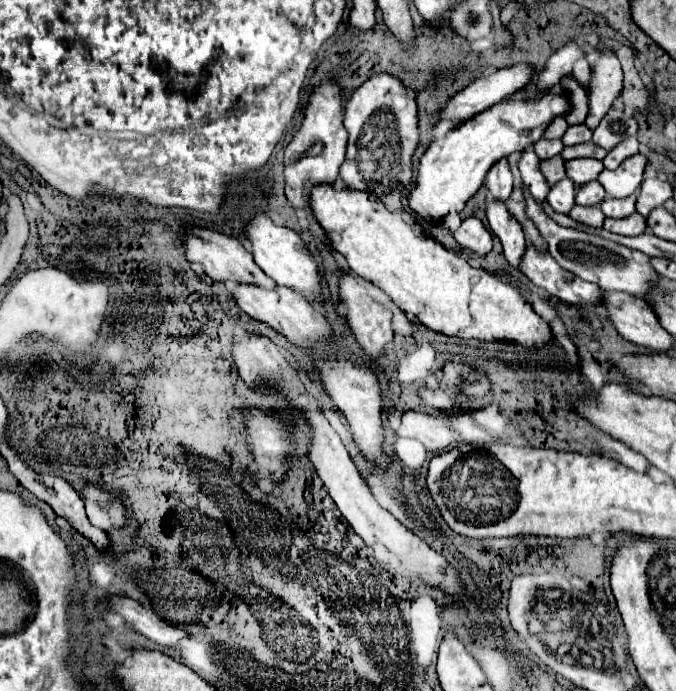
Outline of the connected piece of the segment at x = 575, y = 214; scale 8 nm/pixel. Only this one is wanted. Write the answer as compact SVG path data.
M574 206L572 212L570 212L570 218L580 222L580 224L586 224L586 226L592 226L592 228L602 228L604 224L604 218L602 216L602 210L600 208L584 208L584 206Z

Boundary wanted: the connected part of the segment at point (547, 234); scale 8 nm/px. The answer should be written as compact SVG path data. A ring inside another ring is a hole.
M526 188L522 192L524 192L526 204L528 204L528 208L526 208L528 218L536 224L536 228L540 230L540 234L548 242L550 256L562 268L566 268L568 272L574 272L578 278L582 278L586 282L598 284L602 290L612 290L612 292L620 290L620 292L626 292L630 296L650 298L650 292L658 284L660 276L658 276L658 272L648 262L646 264L636 262L634 256L632 256L632 250L622 246L622 244L616 244L612 240L604 240L602 236L596 236L596 234L586 234L586 232L580 232L580 230L558 226L554 220L550 220L550 216L546 216L546 212L530 196L530 192Z

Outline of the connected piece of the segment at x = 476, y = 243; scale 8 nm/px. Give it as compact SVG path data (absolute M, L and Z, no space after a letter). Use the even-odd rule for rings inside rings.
M478 218L464 220L462 226L454 232L454 238L462 248L468 248L480 256L486 256L492 250L492 234Z

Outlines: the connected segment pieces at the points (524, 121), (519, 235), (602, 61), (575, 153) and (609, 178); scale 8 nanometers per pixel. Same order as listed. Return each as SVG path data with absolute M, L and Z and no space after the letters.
M564 90L546 92L540 98L510 98L472 116L444 138L434 140L420 160L416 186L408 196L408 204L426 220L440 220L448 212L460 212L464 204L478 192L488 170L496 160L520 154L544 136L548 124L570 112L572 104Z
M498 200L488 204L486 214L488 214L488 222L490 222L492 232L500 238L500 242L504 246L506 262L510 266L518 268L520 260L524 256L524 250L526 250L526 238L524 238L522 226L512 218L506 204L502 204Z
M600 48L600 58L594 66L590 84L590 112L584 124L594 130L600 124L602 116L606 116L606 112L612 108L612 102L622 92L622 68L614 54Z
M594 142L588 144L578 144L578 146L568 146L562 150L562 158L564 160L574 160L574 158L596 158L596 160L604 160L606 150L594 146Z
M636 154L636 156L628 158L626 162L622 162L616 170L604 170L598 176L598 182L604 186L608 196L626 198L640 188L642 180L644 180L646 164L648 164L646 156Z

